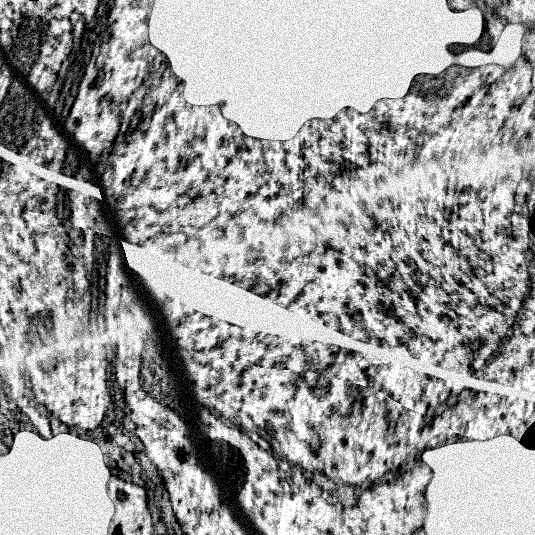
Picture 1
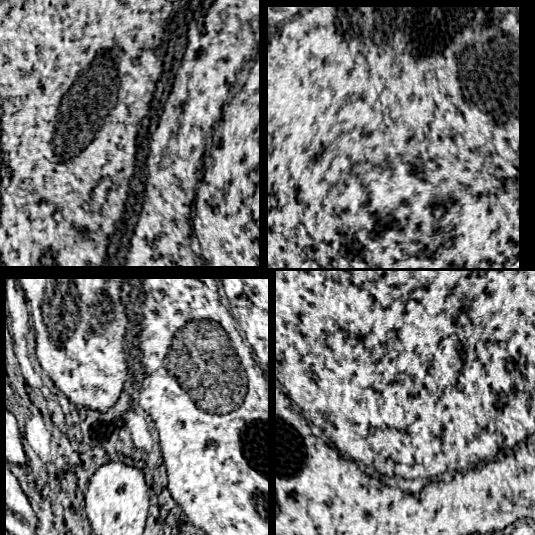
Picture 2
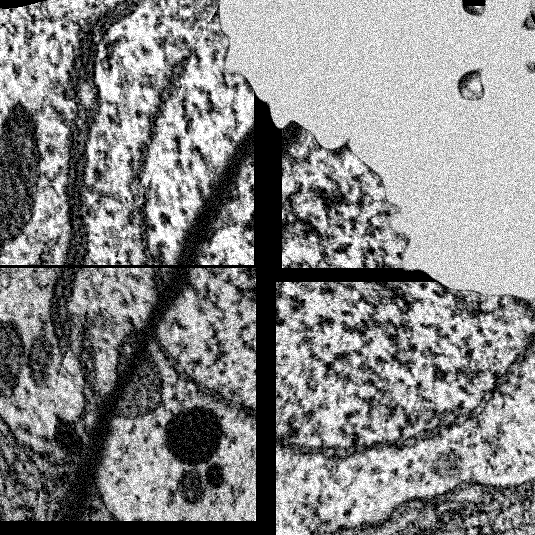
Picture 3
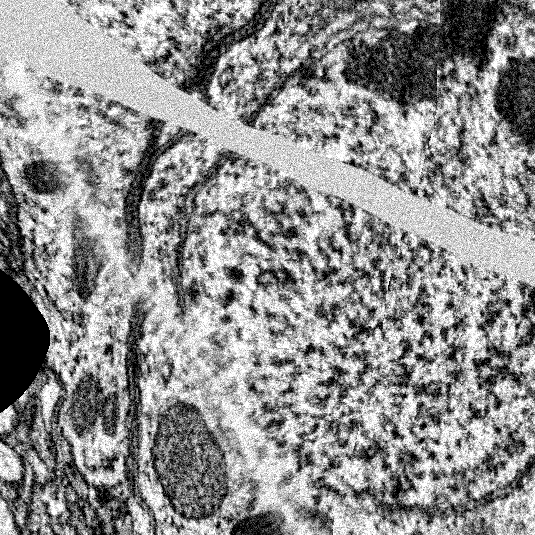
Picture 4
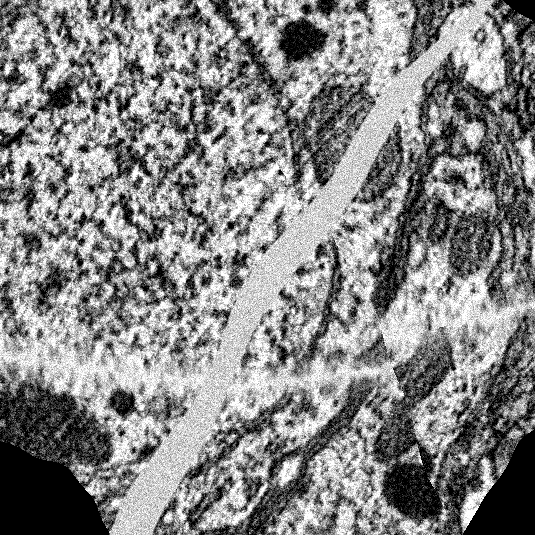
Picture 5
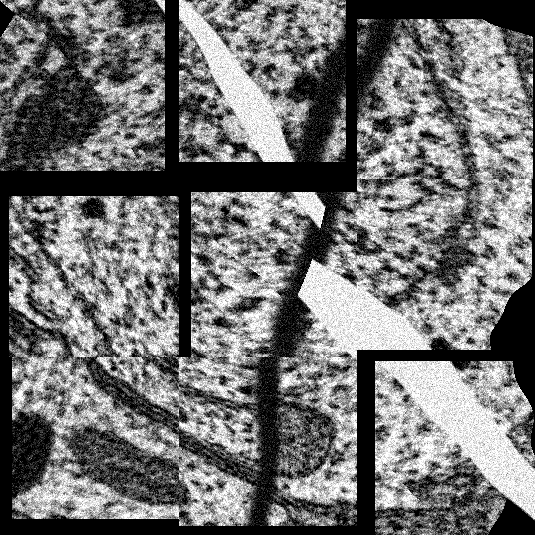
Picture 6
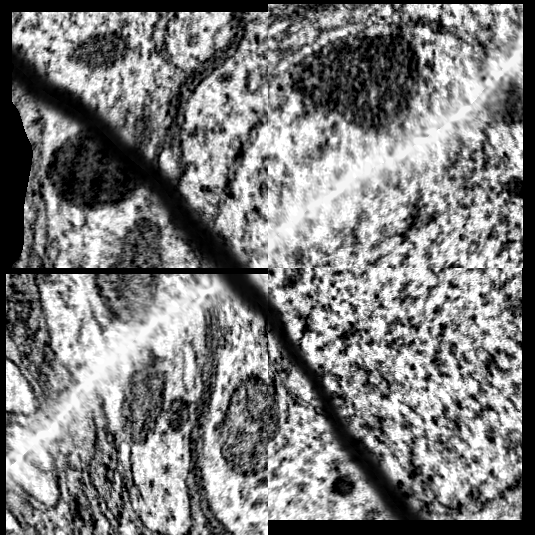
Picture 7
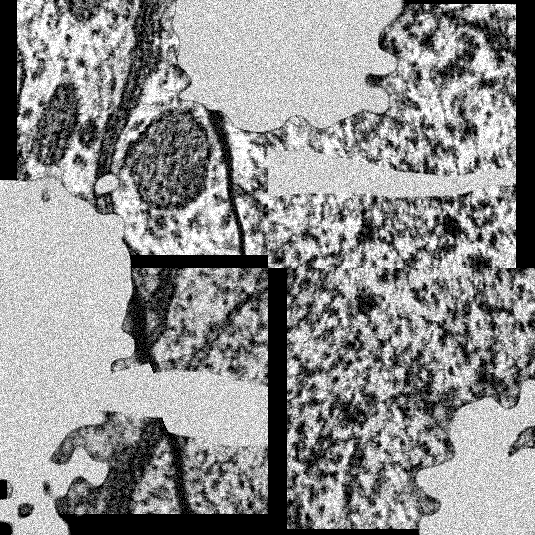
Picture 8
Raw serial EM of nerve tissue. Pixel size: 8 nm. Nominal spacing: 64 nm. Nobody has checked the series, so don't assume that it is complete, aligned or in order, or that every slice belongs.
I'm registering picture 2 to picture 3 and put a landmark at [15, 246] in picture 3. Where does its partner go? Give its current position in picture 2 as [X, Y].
[70, 176]

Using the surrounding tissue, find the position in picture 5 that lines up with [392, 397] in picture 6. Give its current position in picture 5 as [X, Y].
[321, 29]

